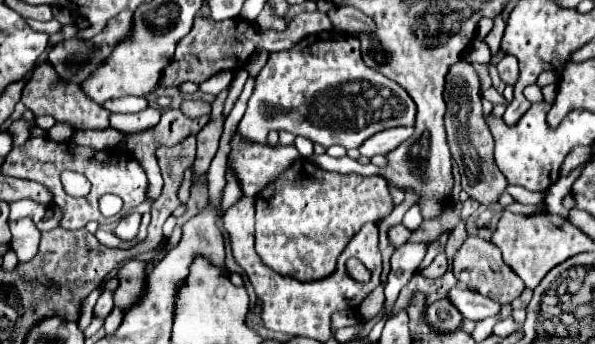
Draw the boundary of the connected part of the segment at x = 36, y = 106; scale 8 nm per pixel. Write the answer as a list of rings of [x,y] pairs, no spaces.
[[[45,63],[39,65],[31,73],[29,83],[23,89],[21,103],[29,111],[33,111],[35,117],[53,115],[59,123],[61,121],[71,123],[77,131],[79,129],[107,129],[109,127],[109,115],[111,113],[105,107],[101,107],[99,103],[95,103],[93,99],[89,99],[79,85],[67,85],[65,81],[57,81],[57,77],[53,77],[53,69],[49,69],[49,65],[45,65]]]

